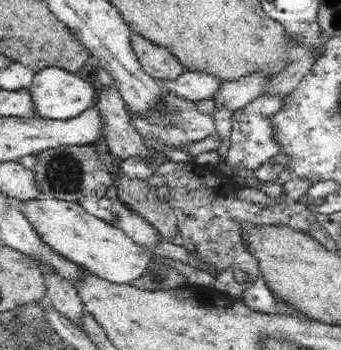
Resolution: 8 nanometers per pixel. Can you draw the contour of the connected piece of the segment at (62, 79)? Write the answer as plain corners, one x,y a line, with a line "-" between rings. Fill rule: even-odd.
59,67
42,68
35,72
28,91
31,95
33,113
45,120
70,120
88,110
94,103
93,86
75,72
67,72

